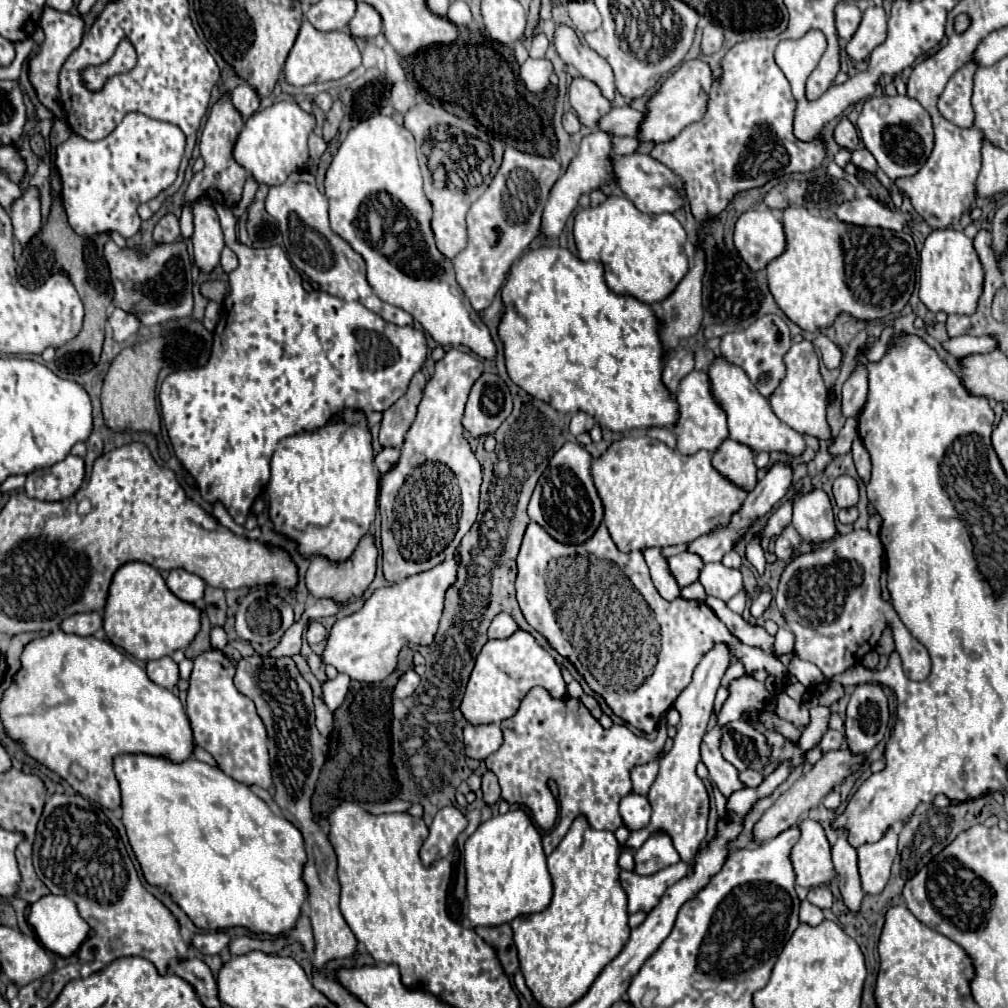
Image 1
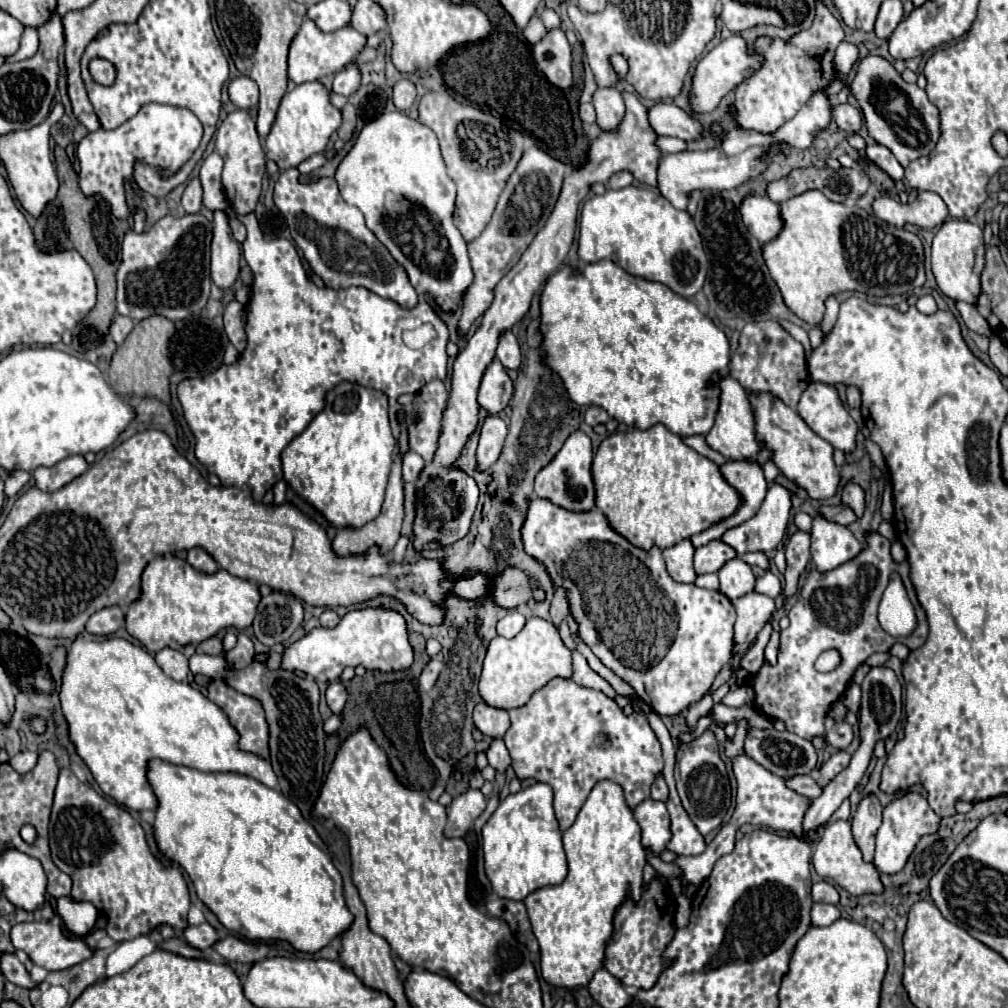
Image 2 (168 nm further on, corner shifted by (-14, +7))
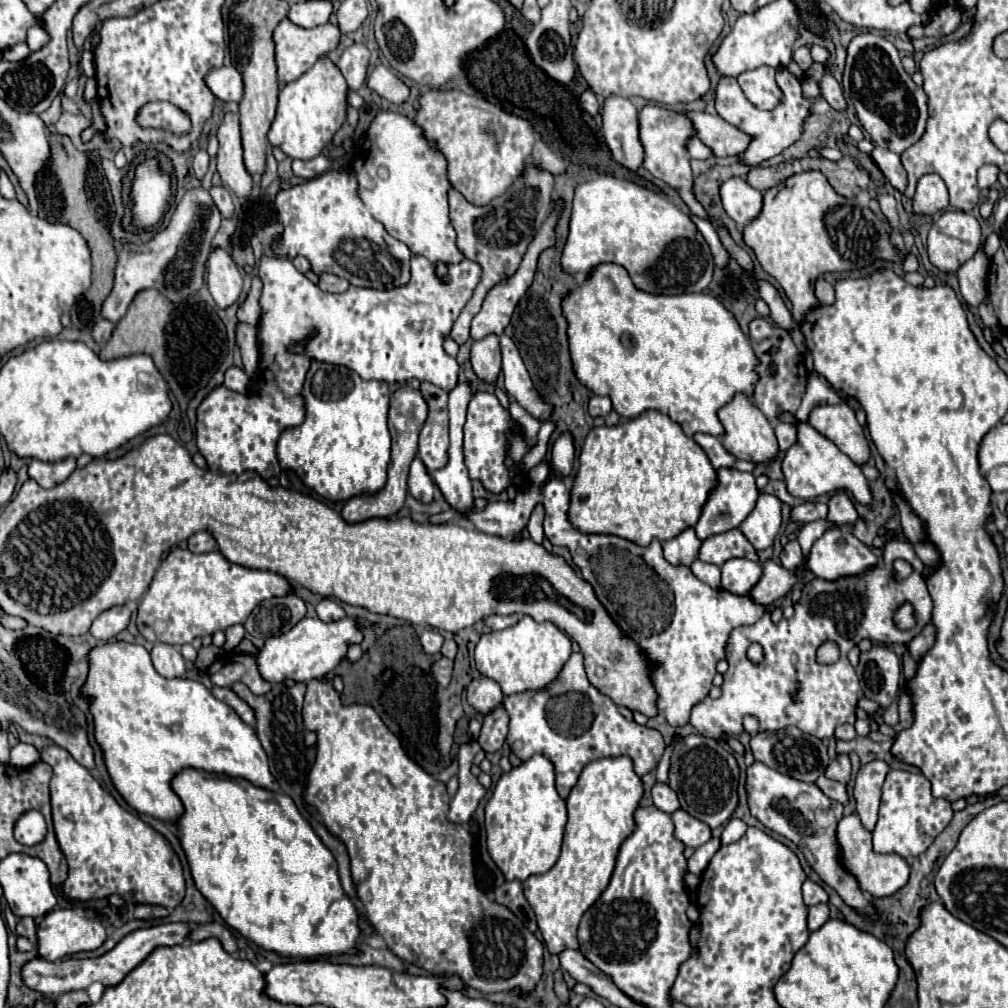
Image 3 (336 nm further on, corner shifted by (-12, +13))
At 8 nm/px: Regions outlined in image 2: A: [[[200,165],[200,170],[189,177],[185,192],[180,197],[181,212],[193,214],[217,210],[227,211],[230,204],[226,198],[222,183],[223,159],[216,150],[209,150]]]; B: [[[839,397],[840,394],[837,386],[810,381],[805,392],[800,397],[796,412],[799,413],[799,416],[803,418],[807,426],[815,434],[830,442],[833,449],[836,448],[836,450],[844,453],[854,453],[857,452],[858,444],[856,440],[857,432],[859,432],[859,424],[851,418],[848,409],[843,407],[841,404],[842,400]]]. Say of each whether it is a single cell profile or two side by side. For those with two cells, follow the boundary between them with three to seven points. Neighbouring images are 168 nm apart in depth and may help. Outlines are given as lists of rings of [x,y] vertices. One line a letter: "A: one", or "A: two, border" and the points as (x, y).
A: two, border (196, 173), (202, 187), (201, 206), (203, 209)
B: one

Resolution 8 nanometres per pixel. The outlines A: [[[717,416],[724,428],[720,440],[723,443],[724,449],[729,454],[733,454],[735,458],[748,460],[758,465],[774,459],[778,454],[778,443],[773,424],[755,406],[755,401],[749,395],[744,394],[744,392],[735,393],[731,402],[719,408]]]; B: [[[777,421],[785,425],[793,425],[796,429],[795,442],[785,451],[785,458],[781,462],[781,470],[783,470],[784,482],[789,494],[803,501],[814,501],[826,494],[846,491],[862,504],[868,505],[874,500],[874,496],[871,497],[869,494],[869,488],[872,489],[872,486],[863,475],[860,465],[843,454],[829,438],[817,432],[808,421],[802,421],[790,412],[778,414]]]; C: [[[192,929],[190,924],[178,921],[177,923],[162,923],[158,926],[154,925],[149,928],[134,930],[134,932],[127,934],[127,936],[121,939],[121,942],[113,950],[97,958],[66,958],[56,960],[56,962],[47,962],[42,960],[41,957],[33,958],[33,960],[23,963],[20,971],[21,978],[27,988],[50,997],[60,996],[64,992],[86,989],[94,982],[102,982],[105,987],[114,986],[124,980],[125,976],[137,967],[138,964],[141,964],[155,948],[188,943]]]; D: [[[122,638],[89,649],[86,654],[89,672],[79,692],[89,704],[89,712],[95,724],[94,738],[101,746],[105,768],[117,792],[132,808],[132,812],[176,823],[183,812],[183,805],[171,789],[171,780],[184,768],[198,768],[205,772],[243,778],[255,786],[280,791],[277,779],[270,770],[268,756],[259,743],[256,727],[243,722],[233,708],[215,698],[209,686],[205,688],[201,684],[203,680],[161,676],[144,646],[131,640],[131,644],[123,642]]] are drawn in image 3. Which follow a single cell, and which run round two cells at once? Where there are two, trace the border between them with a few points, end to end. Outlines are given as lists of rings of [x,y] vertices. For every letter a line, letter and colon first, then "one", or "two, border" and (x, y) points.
A: one
B: one
C: one
D: one

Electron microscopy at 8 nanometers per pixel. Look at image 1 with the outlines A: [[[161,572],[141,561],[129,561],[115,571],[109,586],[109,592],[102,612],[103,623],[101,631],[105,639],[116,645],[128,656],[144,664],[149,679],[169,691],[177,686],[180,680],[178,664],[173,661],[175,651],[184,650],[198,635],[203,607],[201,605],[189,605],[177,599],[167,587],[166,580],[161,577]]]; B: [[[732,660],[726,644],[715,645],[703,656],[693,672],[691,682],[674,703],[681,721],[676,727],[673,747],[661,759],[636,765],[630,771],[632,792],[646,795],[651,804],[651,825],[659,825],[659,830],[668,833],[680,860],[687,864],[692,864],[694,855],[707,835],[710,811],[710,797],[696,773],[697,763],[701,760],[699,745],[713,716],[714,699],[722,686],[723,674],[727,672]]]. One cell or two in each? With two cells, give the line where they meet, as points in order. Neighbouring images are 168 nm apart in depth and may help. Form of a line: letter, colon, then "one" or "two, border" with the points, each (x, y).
A: two, border (171, 656), (165, 655), (143, 663)
B: two, border (658, 760), (657, 774), (649, 787), (647, 795)

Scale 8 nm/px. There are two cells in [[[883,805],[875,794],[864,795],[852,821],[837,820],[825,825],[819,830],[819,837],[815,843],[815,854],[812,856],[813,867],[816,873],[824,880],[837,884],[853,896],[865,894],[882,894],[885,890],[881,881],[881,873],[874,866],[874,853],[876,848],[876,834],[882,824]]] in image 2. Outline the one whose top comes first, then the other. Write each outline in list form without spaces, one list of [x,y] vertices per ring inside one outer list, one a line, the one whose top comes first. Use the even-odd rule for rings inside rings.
[[[869,793],[864,795],[855,816],[851,821],[852,835],[855,843],[862,852],[865,862],[873,863],[876,848],[876,834],[882,824],[883,805],[875,794]]]
[[[849,819],[837,820],[820,828],[819,837],[815,843],[815,854],[812,856],[811,862],[819,876],[824,880],[829,880],[832,884],[839,885],[853,896],[878,895],[885,890],[879,870],[874,866],[874,863],[865,862],[863,859],[862,852],[853,839]]]

